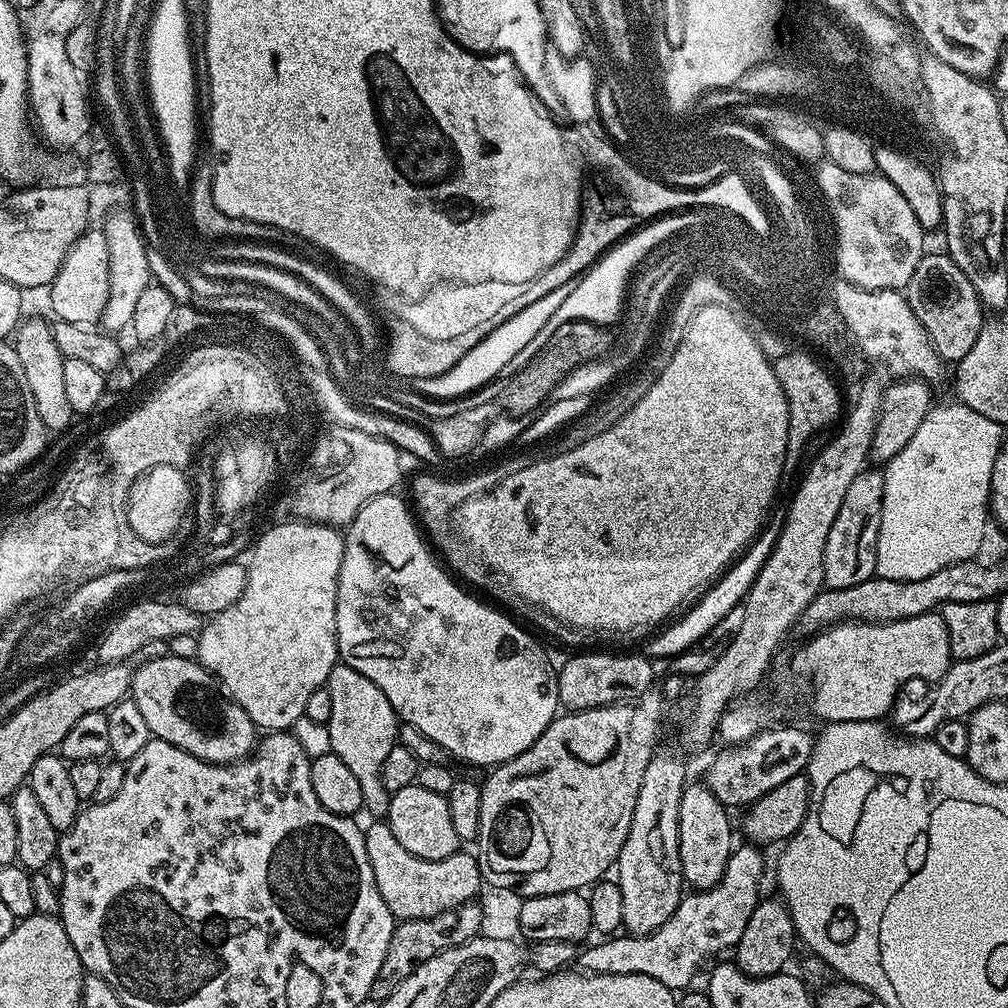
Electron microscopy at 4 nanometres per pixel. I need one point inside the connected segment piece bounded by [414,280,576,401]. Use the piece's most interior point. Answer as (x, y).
(480, 365)

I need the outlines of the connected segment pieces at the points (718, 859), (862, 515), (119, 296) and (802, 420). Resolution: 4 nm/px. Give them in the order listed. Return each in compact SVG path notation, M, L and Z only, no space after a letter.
M689 783L682 794L678 810L678 842L684 883L689 889L703 890L713 888L726 870L726 862L732 857L732 824L728 821L729 809L710 789L707 783Z
M876 466L865 467L863 472L850 482L846 489L846 499L838 510L838 518L834 518L834 526L830 526L830 538L826 538L824 551L824 582L830 588L849 588L858 586L858 582L866 582L876 575L876 547L878 546L878 530L882 526L882 494L884 493L884 473Z
M131 211L128 212L112 212L102 224L110 258L110 270L108 271L110 290L98 324L108 334L120 334L123 328L125 331L131 325L134 309L138 306L138 298L142 295L142 290L146 290L146 286L153 283L150 262L146 262L149 247L141 233L141 225L137 217Z
M787 350L774 360L776 377L788 403L788 457L784 460L784 470L788 474L799 466L800 451L803 450L804 443L815 432L828 427L831 429L842 416L840 388L835 384L837 381L833 373L819 359L817 360L808 352L793 352L793 350Z

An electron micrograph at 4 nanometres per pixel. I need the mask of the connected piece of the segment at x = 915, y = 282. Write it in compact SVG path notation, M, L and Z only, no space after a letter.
M946 254L924 255L918 262L918 270L914 270L914 278L910 278L906 295L910 310L914 310L918 322L922 322L941 361L957 362L966 357L984 326L986 309L966 274L958 270L954 261Z

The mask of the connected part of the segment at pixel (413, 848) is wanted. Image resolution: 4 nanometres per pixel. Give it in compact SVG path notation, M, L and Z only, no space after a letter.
M416 783L402 786L402 790L389 795L386 822L394 838L398 838L398 842L402 842L402 846L406 846L410 854L423 860L450 858L450 854L461 851L462 841L458 834L454 834L454 821L450 818L448 797L433 794Z

